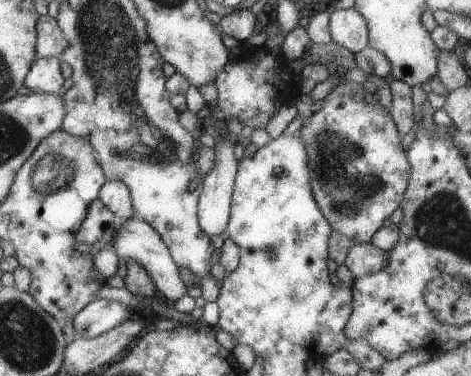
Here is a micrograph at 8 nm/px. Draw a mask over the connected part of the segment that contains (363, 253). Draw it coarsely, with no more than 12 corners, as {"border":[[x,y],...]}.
{"border":[[369,243],[353,244],[344,265],[354,279],[377,274],[388,253]]}

